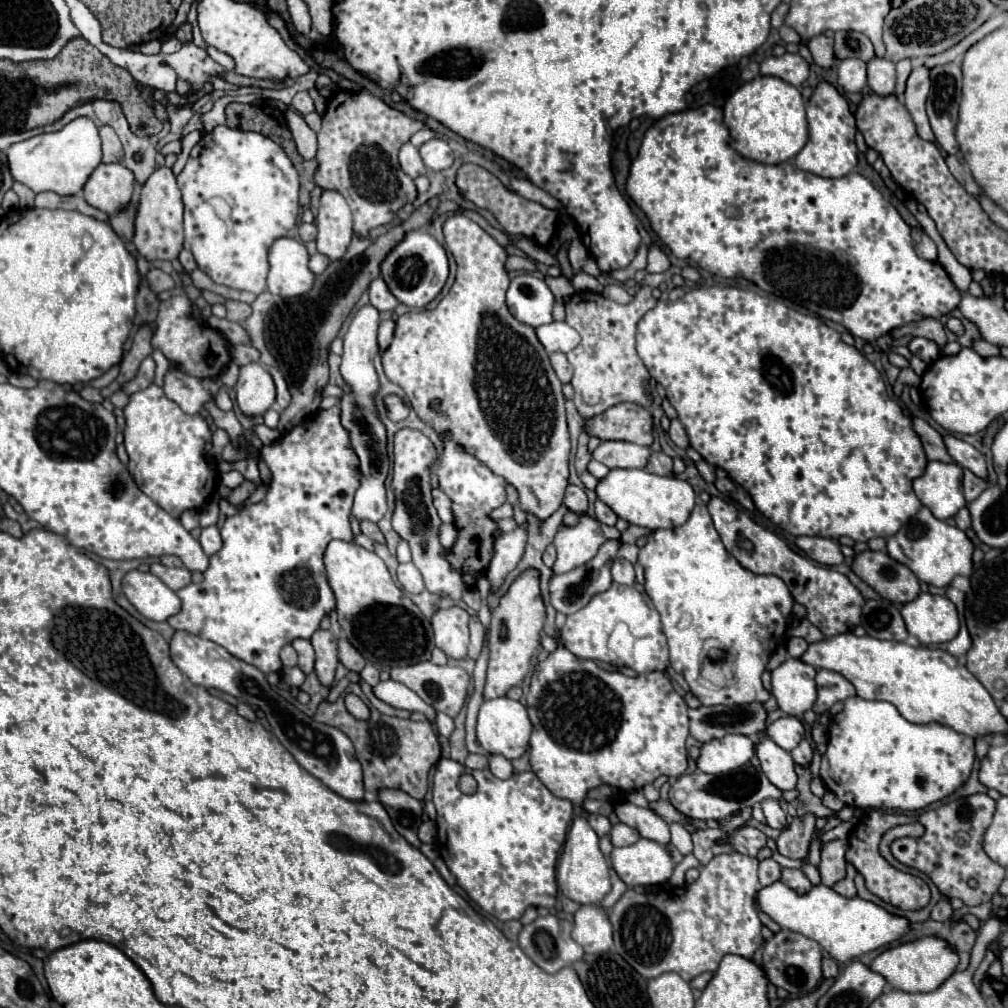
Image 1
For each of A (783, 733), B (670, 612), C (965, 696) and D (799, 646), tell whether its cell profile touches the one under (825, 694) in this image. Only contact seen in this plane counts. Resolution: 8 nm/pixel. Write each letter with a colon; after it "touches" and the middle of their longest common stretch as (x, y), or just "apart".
A: apart
B: apart
C: touches (842, 676)
D: apart

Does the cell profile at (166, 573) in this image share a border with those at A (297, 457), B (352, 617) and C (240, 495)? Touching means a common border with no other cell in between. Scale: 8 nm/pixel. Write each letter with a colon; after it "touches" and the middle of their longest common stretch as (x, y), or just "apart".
A: touches (183, 586)
B: apart
C: apart

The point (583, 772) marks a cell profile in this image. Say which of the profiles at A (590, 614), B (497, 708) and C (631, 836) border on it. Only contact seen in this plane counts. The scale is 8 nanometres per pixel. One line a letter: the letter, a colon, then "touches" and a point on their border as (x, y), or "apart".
A: touches (576, 655)
B: touches (531, 725)
C: apart

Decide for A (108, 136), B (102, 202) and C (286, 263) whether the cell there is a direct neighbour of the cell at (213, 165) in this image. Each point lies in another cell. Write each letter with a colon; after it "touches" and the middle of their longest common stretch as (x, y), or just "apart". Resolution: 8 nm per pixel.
A: apart
B: apart
C: touches (269, 262)

